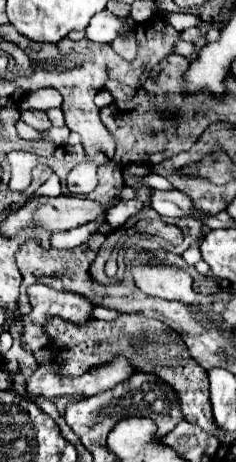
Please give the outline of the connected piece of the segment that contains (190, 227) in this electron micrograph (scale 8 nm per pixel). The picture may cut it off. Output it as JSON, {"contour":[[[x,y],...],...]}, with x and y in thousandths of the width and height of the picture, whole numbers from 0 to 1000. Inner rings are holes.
{"contour":[[[754,474],[754,491],[780,500],[788,526],[822,526],[856,509],[856,483],[839,474]]]}

